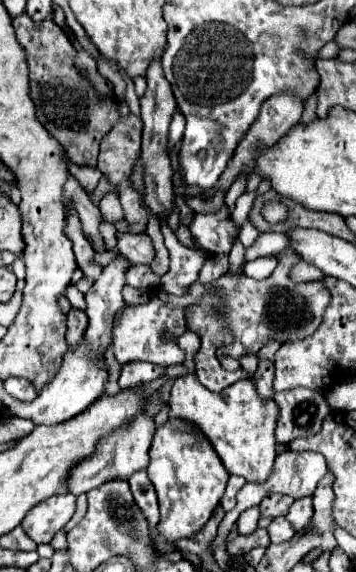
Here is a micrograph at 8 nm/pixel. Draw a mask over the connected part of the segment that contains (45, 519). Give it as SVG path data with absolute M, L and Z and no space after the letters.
M59 494L53 496L39 506L35 506L23 520L23 530L33 538L37 544L49 544L53 536L71 520L75 514L75 496L73 494Z

